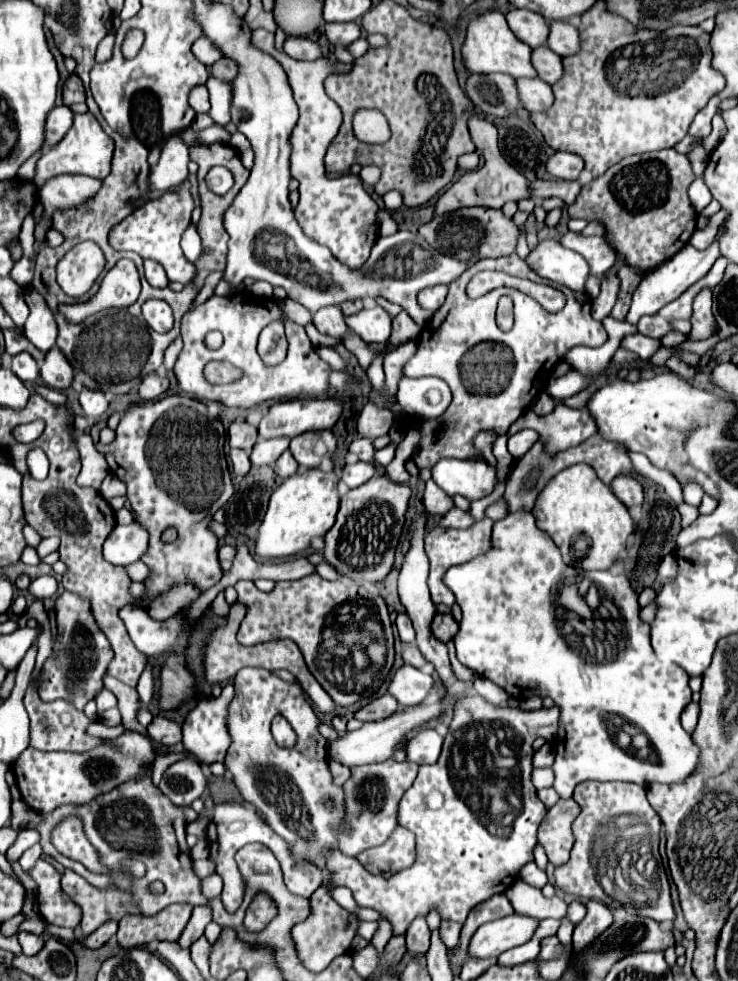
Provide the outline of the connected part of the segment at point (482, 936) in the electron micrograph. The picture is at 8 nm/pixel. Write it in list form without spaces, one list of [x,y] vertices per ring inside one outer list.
[[[510,914],[494,922],[486,922],[476,930],[470,942],[470,956],[474,958],[498,958],[502,952],[528,942],[538,926],[536,918]]]

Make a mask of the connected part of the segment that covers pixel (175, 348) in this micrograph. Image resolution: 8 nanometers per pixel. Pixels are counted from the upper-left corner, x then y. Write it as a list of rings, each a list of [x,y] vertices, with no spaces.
[[[178,336],[178,338],[166,348],[166,352],[164,352],[164,368],[166,368],[166,370],[172,370],[172,368],[174,368],[174,362],[176,362],[176,358],[178,358],[180,350],[182,350],[182,338]]]

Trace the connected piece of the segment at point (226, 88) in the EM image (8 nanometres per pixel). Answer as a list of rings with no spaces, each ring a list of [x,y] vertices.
[[[208,78],[206,82],[210,90],[210,102],[212,102],[212,120],[220,126],[226,126],[230,122],[230,102],[232,102],[232,86],[230,82],[222,82],[218,78]]]

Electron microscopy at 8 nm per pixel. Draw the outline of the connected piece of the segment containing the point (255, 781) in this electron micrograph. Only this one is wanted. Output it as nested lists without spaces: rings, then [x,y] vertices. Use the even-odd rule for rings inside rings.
[[[242,668],[234,678],[234,686],[236,694],[228,704],[228,734],[232,746],[228,748],[224,766],[230,770],[242,798],[288,842],[292,854],[318,864],[318,856],[324,858],[330,848],[336,848],[332,828],[344,818],[344,814],[336,812],[344,792],[340,786],[334,786],[330,778],[328,740],[318,730],[322,722],[296,680],[284,682],[264,668]],[[276,714],[286,716],[298,734],[294,748],[280,748],[274,742],[270,722]],[[326,802],[332,802],[332,806],[326,806]]]

